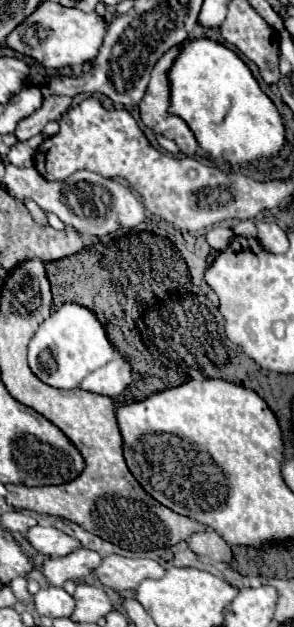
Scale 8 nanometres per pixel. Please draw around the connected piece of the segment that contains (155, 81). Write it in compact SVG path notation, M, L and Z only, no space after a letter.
M174 46L172 50L168 50L158 64L152 70L152 80L148 84L148 92L144 96L144 100L140 102L140 116L144 120L144 124L154 132L154 134L162 134L170 140L176 142L176 146L180 148L182 154L192 156L198 150L198 142L192 134L192 130L186 126L184 120L170 116L166 110L170 106L168 96L170 96L170 88L168 88L168 78L166 72L170 70L174 58L178 56L178 46Z

